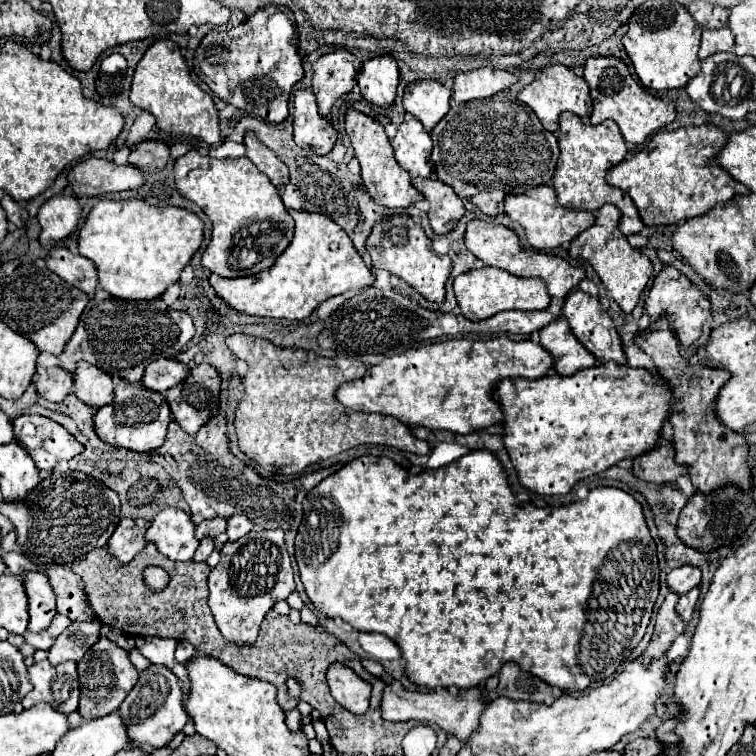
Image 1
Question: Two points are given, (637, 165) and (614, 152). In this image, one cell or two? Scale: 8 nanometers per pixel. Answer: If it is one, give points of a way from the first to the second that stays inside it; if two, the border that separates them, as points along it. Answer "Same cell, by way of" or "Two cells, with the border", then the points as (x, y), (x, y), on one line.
Two cells, with the border (630, 155), (607, 173), (606, 180), (610, 186), (628, 193), (628, 196), (634, 201), (645, 225)

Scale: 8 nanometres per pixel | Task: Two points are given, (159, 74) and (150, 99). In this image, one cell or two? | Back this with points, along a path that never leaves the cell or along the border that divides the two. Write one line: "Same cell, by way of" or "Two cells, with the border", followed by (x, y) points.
Same cell, by way of (155, 98)

